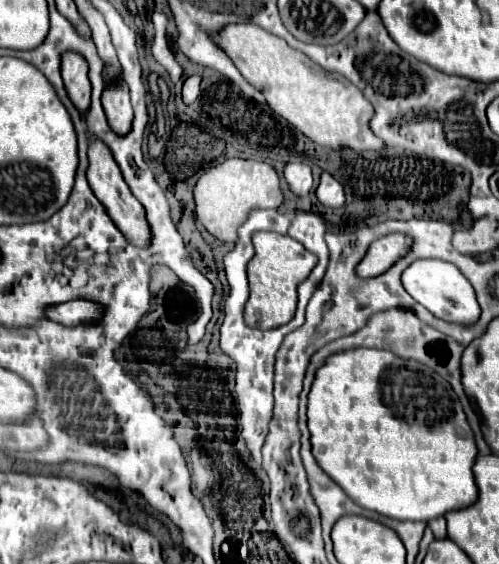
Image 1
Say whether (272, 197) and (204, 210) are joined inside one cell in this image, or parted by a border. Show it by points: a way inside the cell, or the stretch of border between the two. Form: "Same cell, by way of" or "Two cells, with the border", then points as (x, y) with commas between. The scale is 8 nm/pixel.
Same cell, by way of (239, 199)

